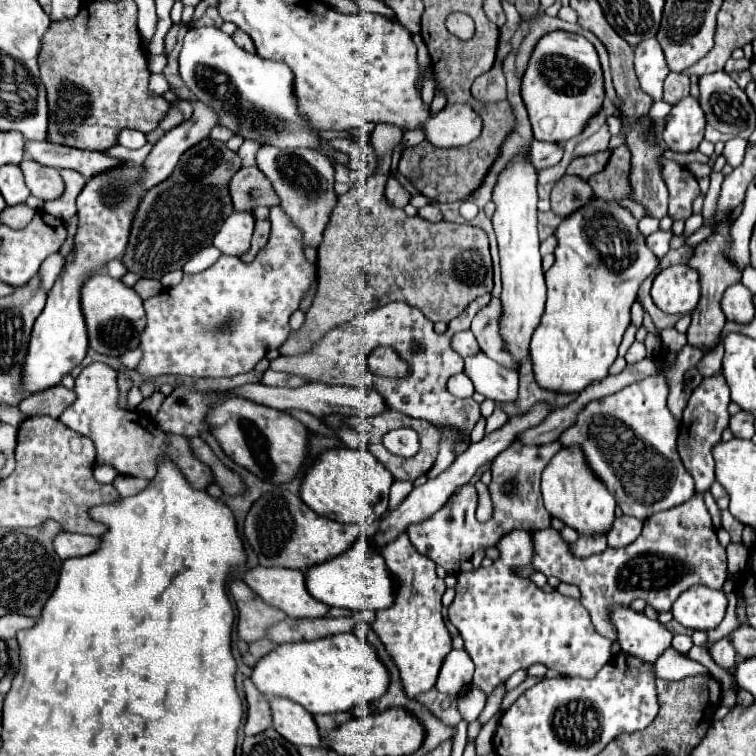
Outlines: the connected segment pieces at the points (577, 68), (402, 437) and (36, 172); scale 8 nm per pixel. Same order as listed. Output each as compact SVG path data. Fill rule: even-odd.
M550 31L540 37L524 71L520 95L530 117L534 139L562 143L580 135L604 99L602 67L596 49L588 39L568 31Z
M404 427L404 429L394 429L390 433L384 435L384 447L392 453L392 455L398 455L398 457L404 457L404 459L410 459L418 453L420 449L420 443L418 443L418 435L416 431Z
M24 159L20 163L20 169L24 173L26 185L32 195L36 195L44 201L52 201L52 199L62 197L64 181L56 169L40 165L34 159Z

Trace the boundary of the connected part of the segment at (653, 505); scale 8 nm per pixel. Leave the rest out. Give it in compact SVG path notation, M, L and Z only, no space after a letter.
M662 375L646 377L604 399L596 399L588 403L584 411L580 411L580 417L576 419L576 423L568 427L566 431L562 431L558 439L562 447L580 447L588 467L606 485L606 489L616 497L616 503L622 509L622 513L632 515L640 521L648 519L654 513L682 505L694 495L694 479L692 475L688 475L676 451L680 423L674 419L674 415L666 407L666 397L668 397L666 379Z

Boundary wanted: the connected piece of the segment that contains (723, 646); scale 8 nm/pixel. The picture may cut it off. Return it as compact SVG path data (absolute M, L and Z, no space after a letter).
M722 637L720 641L716 641L710 649L710 655L722 669L736 663L736 649L732 647L732 641L728 637Z

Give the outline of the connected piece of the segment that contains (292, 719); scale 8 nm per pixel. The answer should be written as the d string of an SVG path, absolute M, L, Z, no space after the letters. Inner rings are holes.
M268 697L272 711L272 727L294 745L322 745L320 731L314 723L314 717L300 707L298 703L284 697Z

